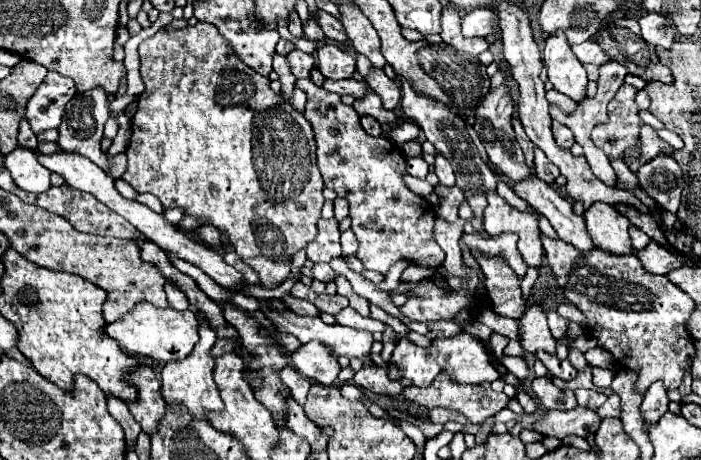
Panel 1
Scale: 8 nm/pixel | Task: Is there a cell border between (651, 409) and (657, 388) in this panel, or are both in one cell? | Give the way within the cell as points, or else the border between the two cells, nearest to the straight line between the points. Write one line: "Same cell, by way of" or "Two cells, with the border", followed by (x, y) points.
Same cell, by way of (653, 399)

